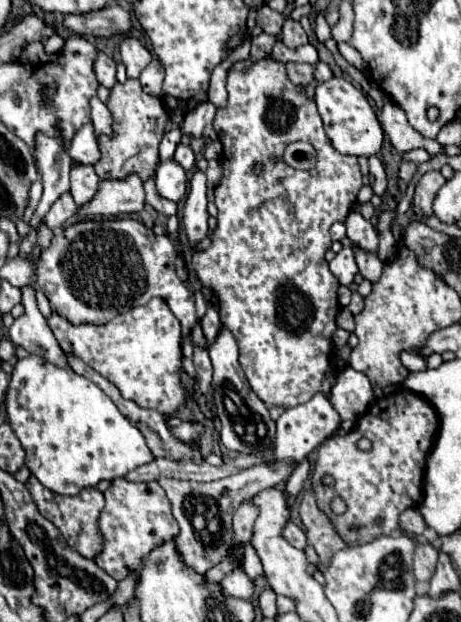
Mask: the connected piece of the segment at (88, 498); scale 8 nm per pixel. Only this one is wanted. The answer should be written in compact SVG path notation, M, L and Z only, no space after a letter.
M30 475L30 479L26 481L26 487L28 487L38 511L58 527L58 531L62 533L62 537L74 551L78 551L80 555L84 555L88 559L92 559L94 555L98 555L102 551L102 537L98 533L98 515L104 507L104 495L96 487L86 487L78 495L72 495L72 497L58 495L54 491L46 489L34 475Z

